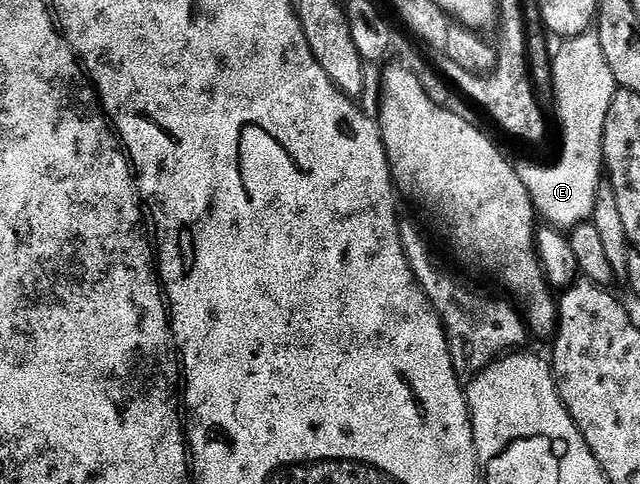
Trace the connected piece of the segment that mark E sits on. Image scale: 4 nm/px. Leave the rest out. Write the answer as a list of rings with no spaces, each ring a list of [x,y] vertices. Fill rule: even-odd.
[[[596,29],[586,31],[584,34],[578,35],[576,38],[563,40],[559,44],[560,49],[555,50],[551,63],[553,65],[553,85],[554,85],[554,110],[558,113],[558,119],[560,121],[560,127],[562,129],[562,153],[560,159],[555,163],[554,167],[546,167],[544,165],[534,165],[532,163],[520,163],[518,168],[518,176],[520,181],[523,182],[524,187],[528,190],[529,197],[533,201],[535,212],[544,220],[549,226],[552,226],[560,231],[570,231],[575,227],[589,222],[592,217],[593,210],[595,209],[595,198],[597,191],[601,183],[604,181],[604,166],[605,159],[603,157],[603,137],[604,137],[604,125],[607,123],[608,109],[611,107],[611,102],[614,100],[615,93],[618,90],[615,78],[612,76],[612,71],[608,67],[607,61],[604,60],[603,49],[600,47],[599,33]]]

